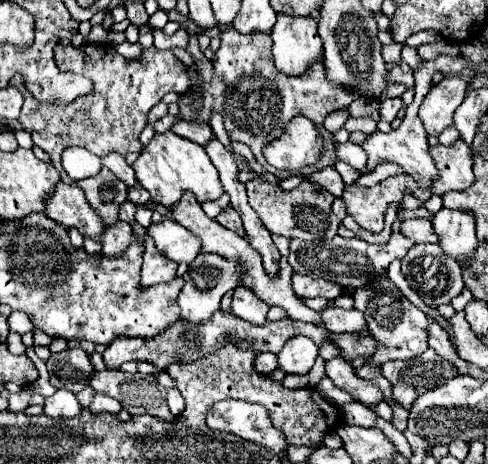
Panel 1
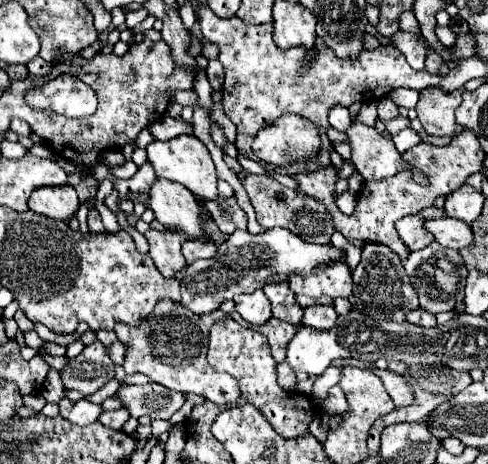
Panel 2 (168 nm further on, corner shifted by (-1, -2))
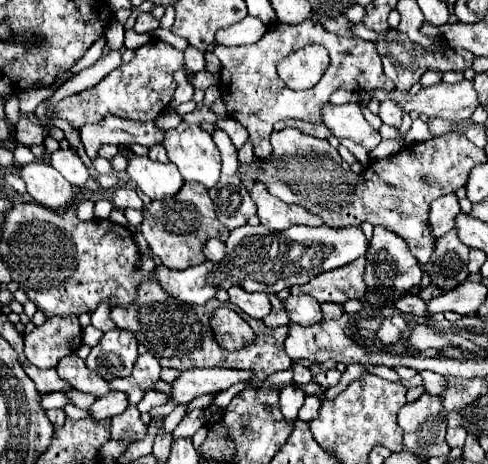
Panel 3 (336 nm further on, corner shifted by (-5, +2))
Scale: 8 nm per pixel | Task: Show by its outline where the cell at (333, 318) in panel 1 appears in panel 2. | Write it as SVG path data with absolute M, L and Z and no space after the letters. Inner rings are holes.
M313 304L313 306L307 306L305 308L303 318L301 318L301 324L311 326L311 328L317 328L317 330L329 330L329 328L333 328L335 318L337 318L337 314L335 314L333 306Z

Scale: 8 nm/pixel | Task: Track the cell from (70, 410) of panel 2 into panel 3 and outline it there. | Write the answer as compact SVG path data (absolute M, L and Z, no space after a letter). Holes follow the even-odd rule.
M107 392L105 396L95 398L95 402L89 406L89 418L93 420L105 420L117 416L121 410L127 408L127 396L123 392Z

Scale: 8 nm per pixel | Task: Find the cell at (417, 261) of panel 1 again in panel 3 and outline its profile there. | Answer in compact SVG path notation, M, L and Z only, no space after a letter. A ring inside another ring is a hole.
M451 230L445 236L437 238L431 260L429 264L423 264L421 270L423 274L429 274L433 286L441 288L441 292L447 292L467 280L469 276L467 264L469 264L469 248L461 244L457 232Z

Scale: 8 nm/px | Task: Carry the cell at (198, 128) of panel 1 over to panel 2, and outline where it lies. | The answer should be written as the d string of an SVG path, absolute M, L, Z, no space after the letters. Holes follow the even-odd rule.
M161 118L161 120L155 120L153 124L147 126L147 130L151 132L153 140L171 140L175 136L181 136L181 134L193 134L193 128L189 122L185 120L177 120L177 118Z

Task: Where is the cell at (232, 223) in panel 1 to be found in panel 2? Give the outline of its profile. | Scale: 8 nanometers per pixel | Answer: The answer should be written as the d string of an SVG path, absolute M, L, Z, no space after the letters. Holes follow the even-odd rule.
M219 196L217 200L207 200L205 208L211 212L213 222L219 226L223 234L231 234L237 228L247 230L247 214L239 208L235 196Z

